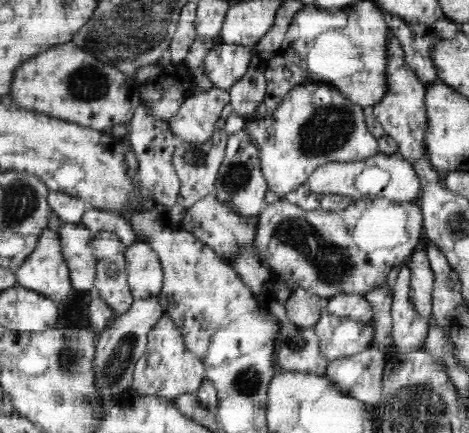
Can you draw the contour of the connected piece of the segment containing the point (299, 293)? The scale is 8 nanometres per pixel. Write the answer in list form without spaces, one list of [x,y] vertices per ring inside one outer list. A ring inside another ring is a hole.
[[[293,290],[285,305],[290,322],[304,328],[315,327],[321,317],[320,300],[306,290]]]

